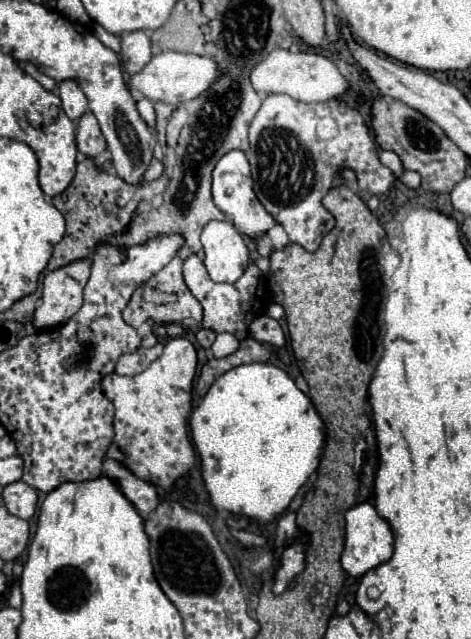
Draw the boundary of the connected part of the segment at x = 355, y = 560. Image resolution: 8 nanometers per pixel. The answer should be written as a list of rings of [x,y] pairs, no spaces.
[[[368,502],[352,506],[346,512],[346,546],[342,552],[342,568],[350,576],[364,576],[368,570],[388,562],[392,558],[392,532],[388,524],[376,514]]]

